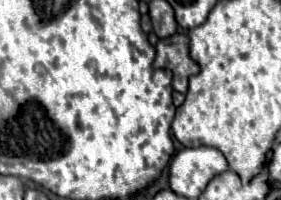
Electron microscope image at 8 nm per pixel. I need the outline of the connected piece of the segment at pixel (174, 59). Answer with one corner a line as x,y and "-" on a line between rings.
176,33
172,37
160,39
156,45
154,67
170,69
174,75
172,87
178,93
186,93
188,79
198,73
198,65
188,57
188,37

